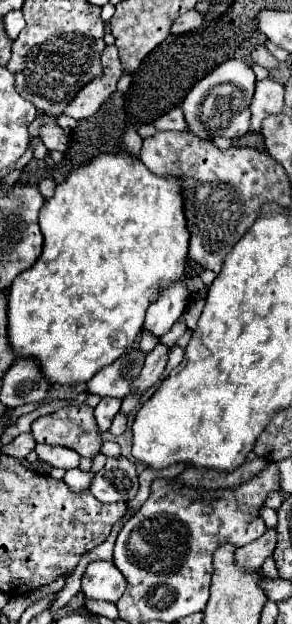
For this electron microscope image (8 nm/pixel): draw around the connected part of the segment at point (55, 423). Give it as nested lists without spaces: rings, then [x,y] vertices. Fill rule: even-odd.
[[[88,405],[62,407],[32,423],[32,435],[38,443],[62,445],[74,449],[82,457],[94,457],[102,447],[94,411]]]

